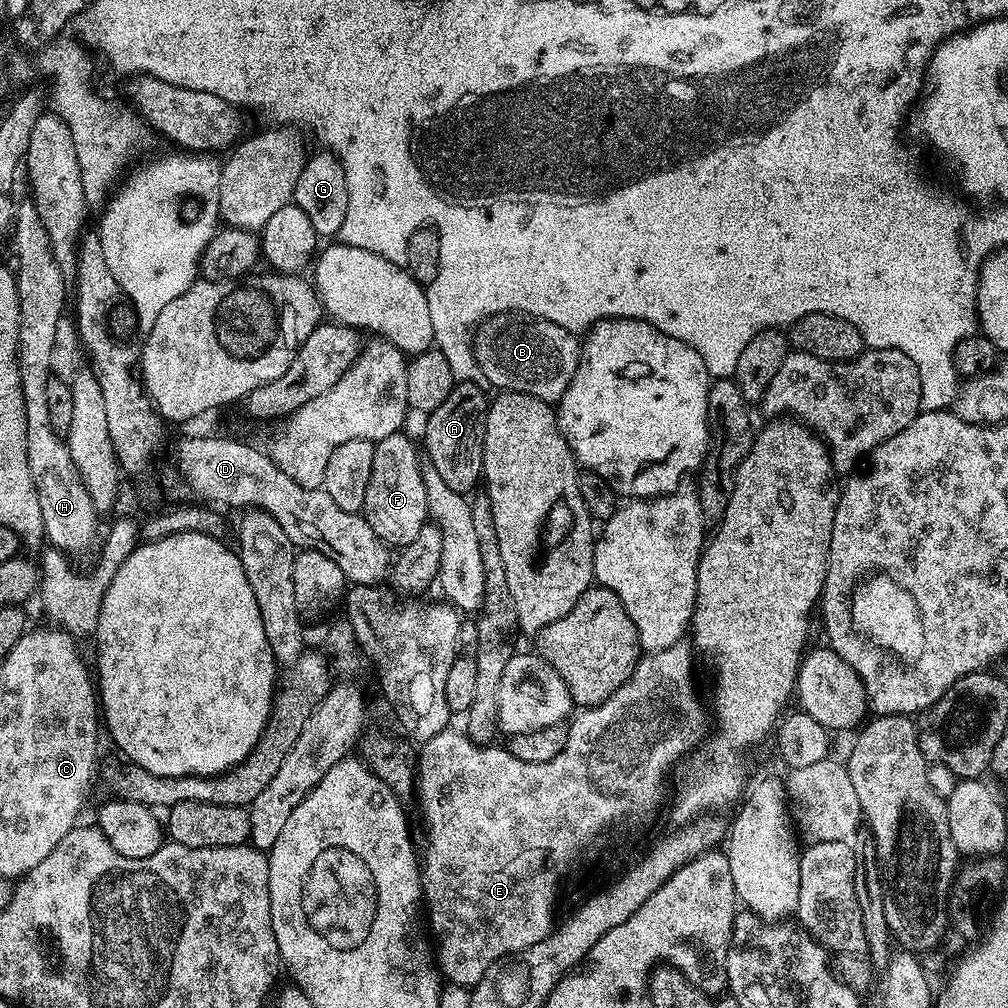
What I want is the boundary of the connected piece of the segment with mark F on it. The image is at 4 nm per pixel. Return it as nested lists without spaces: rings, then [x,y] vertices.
[[[398,431],[375,441],[374,468],[370,470],[370,486],[366,486],[362,509],[362,515],[366,522],[370,522],[374,534],[378,534],[378,538],[382,538],[385,544],[397,549],[414,542],[418,530],[422,530],[422,526],[430,520],[426,486],[422,482],[420,469],[422,456],[418,451],[417,441],[415,444],[410,437],[404,435],[403,431]]]

